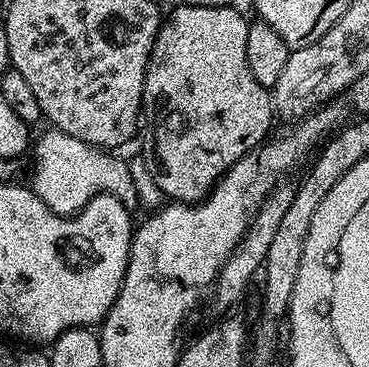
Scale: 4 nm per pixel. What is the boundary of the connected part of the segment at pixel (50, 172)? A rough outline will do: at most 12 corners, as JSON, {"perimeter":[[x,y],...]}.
{"perimeter":[[54,128],[35,146],[31,188],[72,217],[97,194],[130,209],[126,159]]}

